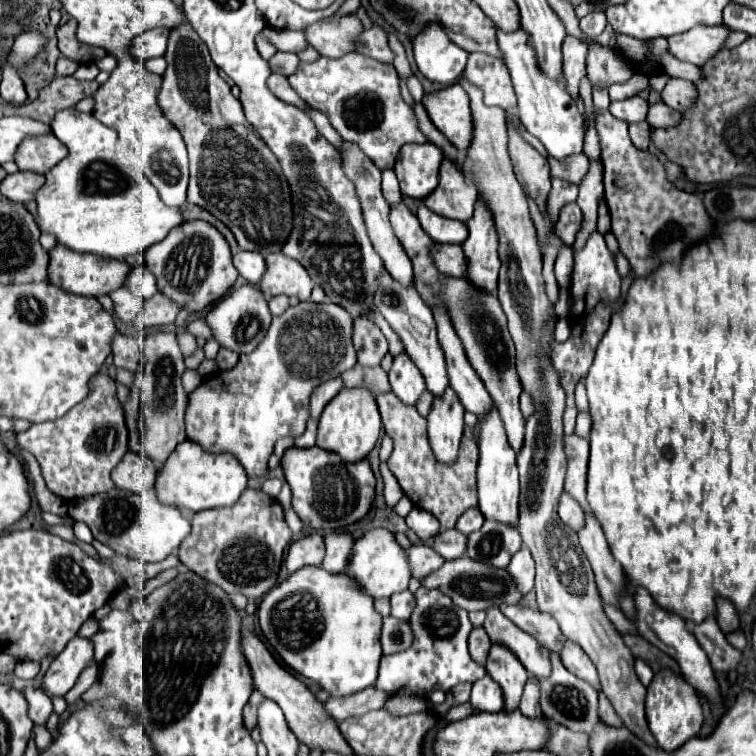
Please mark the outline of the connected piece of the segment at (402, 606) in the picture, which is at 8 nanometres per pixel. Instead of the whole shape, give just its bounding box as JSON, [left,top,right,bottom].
[391,590,415,620]

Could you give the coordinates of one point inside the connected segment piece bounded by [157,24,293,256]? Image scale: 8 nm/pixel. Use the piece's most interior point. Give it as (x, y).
(234, 175)

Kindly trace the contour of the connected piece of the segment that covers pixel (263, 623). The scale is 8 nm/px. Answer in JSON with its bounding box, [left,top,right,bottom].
[257,568,381,698]

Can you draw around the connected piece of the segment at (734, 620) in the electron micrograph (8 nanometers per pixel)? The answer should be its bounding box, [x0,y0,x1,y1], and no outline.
[717,598,739,634]

